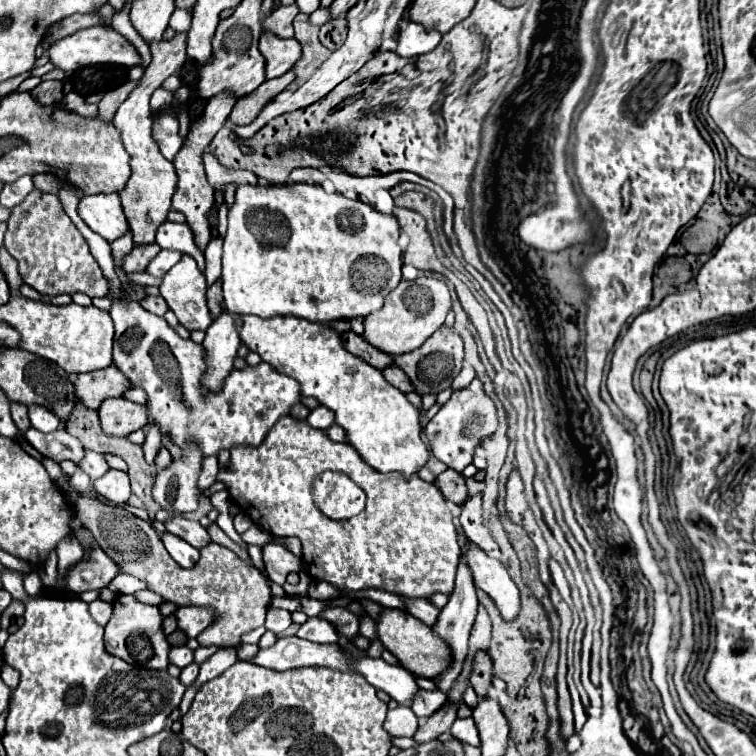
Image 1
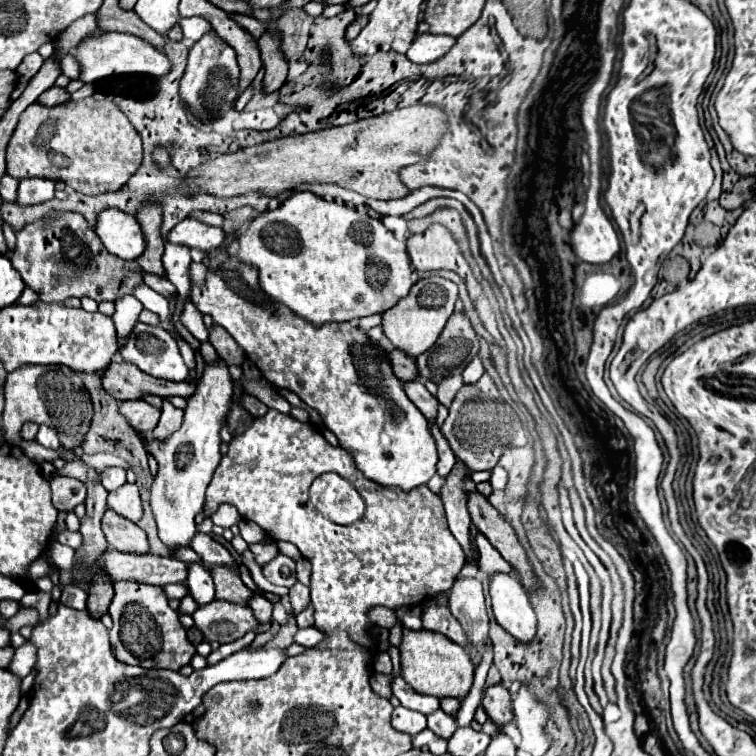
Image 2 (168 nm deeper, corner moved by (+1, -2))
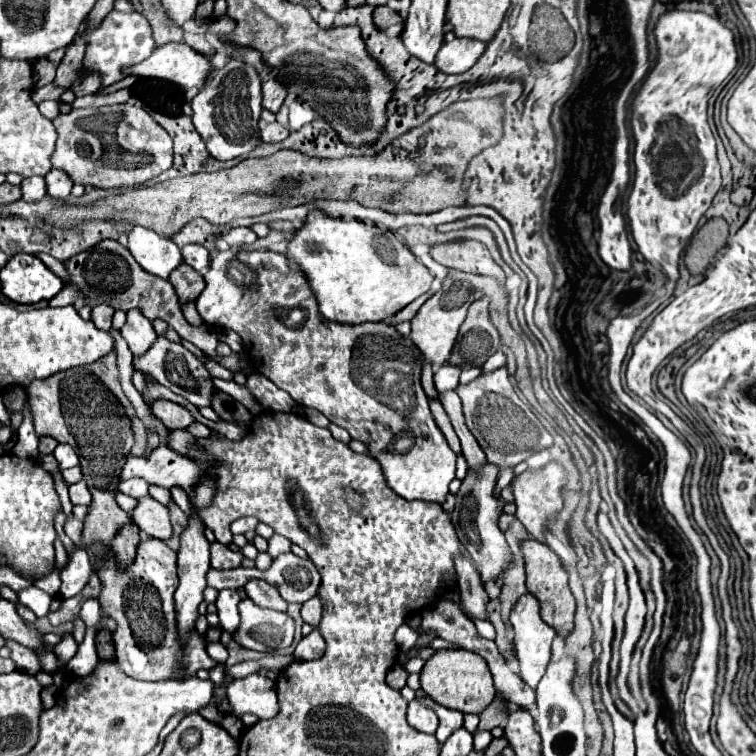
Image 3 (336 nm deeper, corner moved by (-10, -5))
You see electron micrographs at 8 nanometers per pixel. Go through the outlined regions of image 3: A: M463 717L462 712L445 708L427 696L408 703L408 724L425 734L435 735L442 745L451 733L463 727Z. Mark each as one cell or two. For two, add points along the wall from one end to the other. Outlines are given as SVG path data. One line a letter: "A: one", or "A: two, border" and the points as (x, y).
A: two, border (417, 698), (430, 707), (437, 717), (438, 724), (434, 734)

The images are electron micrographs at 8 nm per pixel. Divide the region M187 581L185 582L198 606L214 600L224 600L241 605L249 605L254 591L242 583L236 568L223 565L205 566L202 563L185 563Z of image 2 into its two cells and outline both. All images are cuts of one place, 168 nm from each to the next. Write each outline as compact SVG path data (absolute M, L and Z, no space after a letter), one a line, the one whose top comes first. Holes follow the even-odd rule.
M185 563L187 566L187 581L185 582L198 606L215 600L215 585L210 576L209 568L202 563Z
M223 565L209 566L210 576L215 585L215 600L224 600L241 605L249 605L254 591L242 583L236 568Z

